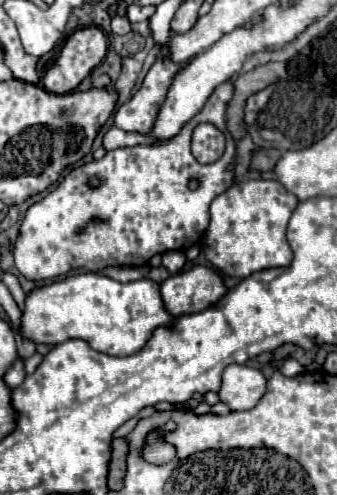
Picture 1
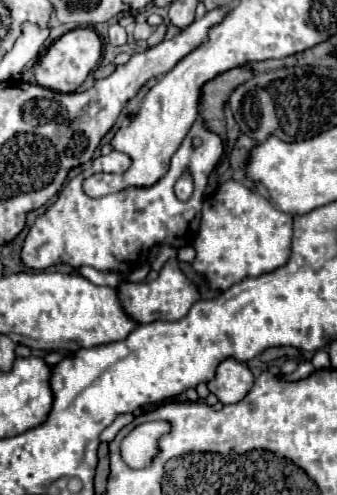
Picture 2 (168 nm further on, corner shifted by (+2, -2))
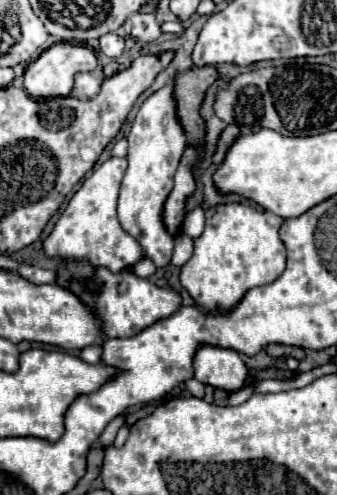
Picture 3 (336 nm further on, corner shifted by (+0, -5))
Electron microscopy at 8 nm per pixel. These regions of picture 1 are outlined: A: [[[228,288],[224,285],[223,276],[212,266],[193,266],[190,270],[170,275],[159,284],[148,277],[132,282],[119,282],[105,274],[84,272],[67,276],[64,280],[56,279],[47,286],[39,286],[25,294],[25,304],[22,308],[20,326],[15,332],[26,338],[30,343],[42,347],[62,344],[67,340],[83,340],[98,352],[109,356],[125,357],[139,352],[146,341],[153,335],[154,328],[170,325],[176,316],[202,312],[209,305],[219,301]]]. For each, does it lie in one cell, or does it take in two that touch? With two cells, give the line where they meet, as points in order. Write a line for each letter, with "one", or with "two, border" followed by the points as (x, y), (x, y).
A: two, border (159, 284), (158, 292), (162, 304), (173, 317)

